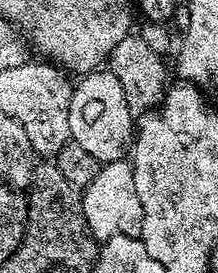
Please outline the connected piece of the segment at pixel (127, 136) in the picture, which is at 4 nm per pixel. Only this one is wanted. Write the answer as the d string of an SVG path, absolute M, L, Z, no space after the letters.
M93 70L75 81L70 98L71 143L84 147L101 166L123 160L134 144L134 117L118 78L107 70Z

